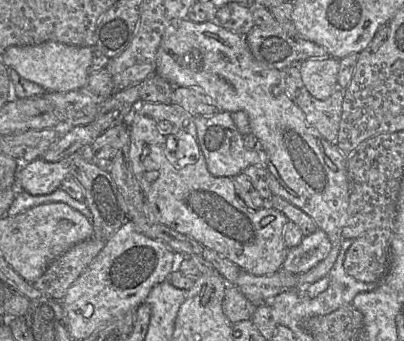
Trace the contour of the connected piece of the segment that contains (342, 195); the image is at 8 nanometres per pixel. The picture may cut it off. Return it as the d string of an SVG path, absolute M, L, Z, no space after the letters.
M188 19L181 20L177 24L173 24L167 30L164 38L162 39L160 46L156 53L156 73L166 81L168 81L173 87L186 87L192 88L197 91L204 93L208 96L219 108L219 112L229 112L234 113L237 111L244 111L249 120L251 133L254 134L262 143L264 150L262 155L262 166L267 172L267 176L269 178L269 186L273 195L279 196L294 206L301 209L307 215L309 215L314 222L316 223L318 229L321 229L326 233L330 242L331 242L331 251L328 256L322 261L322 265L328 265L329 261L336 257L340 253L341 243L343 240L342 237L342 229L346 224L348 218L348 207L349 207L349 182L348 182L348 174L347 174L347 159L343 153L338 149L336 144L330 143L325 140L321 134L313 127L308 125L305 119L305 115L303 111L290 99L289 95L285 91L284 87L284 72L275 68L271 68L266 66L265 64L257 61L253 54L251 53L249 46L246 42L245 36L234 33L217 22L205 22L205 23L195 23L191 22Z

